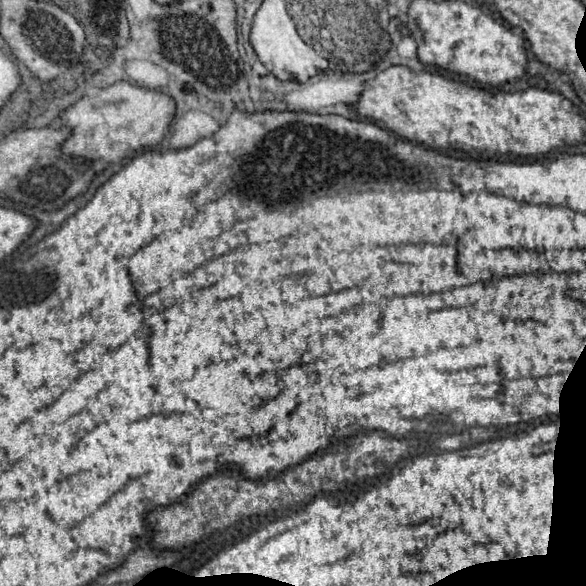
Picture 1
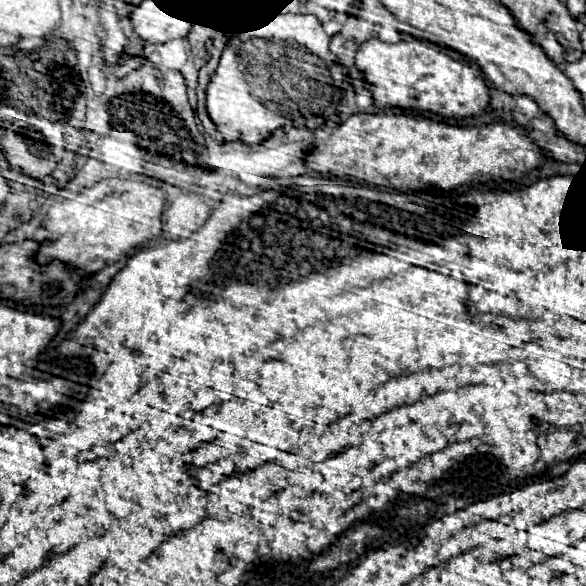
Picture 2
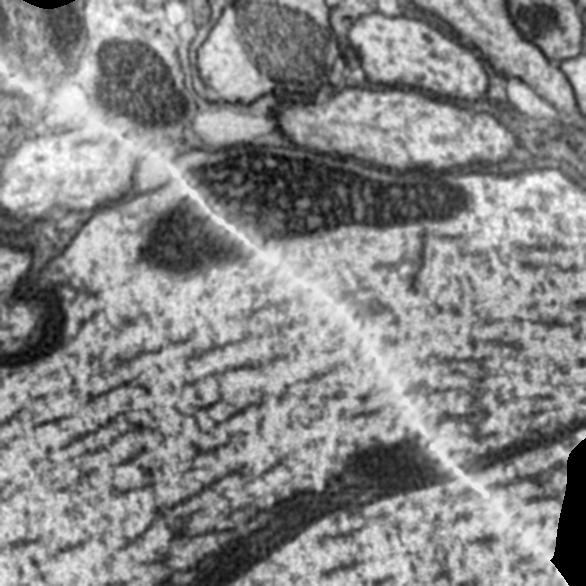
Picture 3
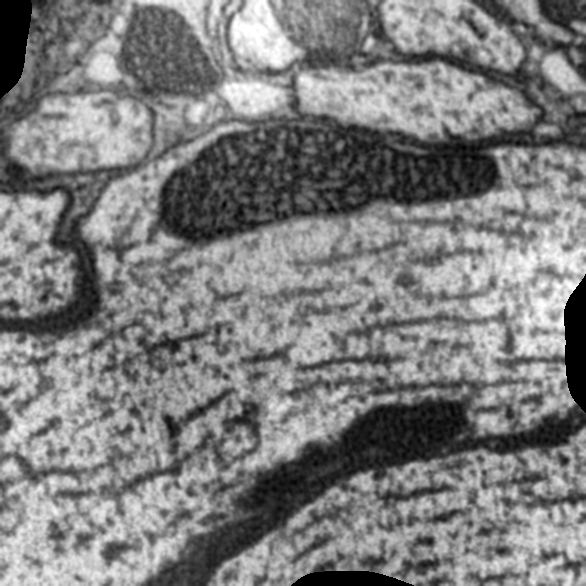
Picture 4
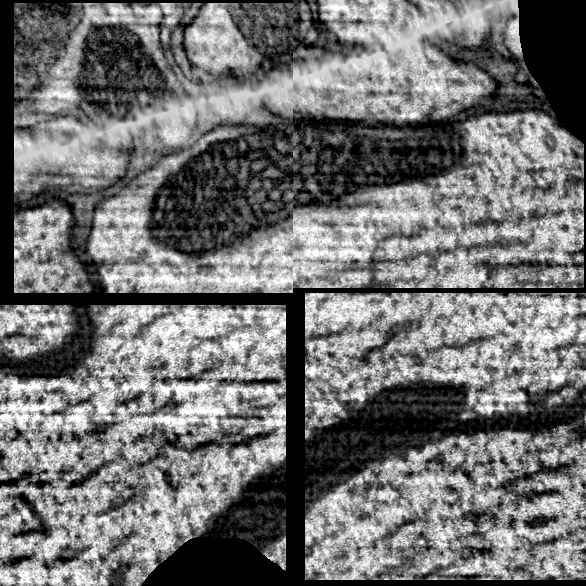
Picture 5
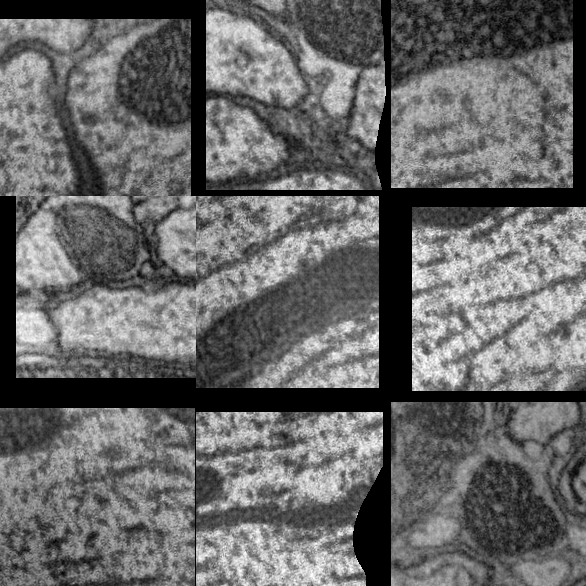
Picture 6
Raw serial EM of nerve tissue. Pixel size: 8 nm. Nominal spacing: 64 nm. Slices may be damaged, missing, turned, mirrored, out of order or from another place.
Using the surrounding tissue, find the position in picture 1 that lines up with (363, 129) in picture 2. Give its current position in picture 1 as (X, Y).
(397, 79)

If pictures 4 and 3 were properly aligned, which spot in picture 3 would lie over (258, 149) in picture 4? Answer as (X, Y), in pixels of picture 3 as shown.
(223, 180)

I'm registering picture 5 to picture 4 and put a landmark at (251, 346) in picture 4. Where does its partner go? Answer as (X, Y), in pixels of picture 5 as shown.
(237, 357)

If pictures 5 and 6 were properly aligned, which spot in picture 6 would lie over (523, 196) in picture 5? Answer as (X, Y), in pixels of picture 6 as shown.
(126, 473)

